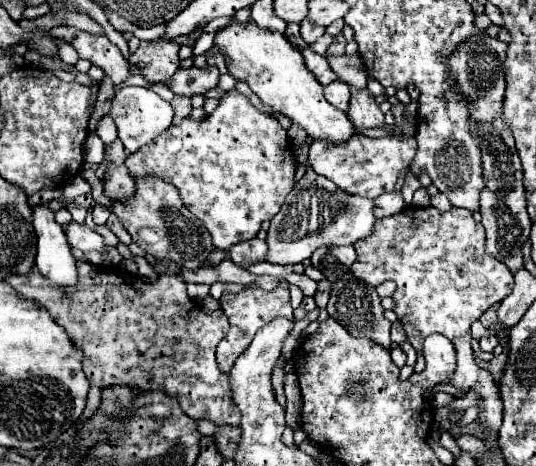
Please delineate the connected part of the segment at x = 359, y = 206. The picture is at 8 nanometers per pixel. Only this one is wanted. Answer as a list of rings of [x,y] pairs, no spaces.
[[[310,166],[302,180],[294,186],[294,190],[286,196],[284,206],[272,218],[266,244],[268,252],[264,262],[270,264],[300,264],[310,258],[318,246],[342,246],[354,244],[360,238],[366,238],[372,232],[374,224],[374,202],[360,196],[350,196],[334,182],[324,176],[318,176]]]

